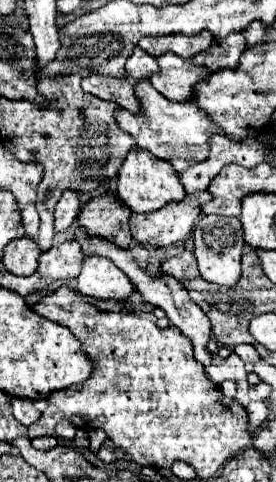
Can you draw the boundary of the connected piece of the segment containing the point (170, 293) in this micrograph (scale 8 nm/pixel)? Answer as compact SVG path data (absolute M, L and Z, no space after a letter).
M77 226L75 228L75 240L81 244L81 250L85 256L105 256L109 260L115 262L117 268L121 268L129 280L133 282L133 286L137 288L137 292L143 296L145 302L153 304L153 306L159 306L161 310L167 312L167 318L171 320L173 326L177 326L185 336L191 338L193 346L195 346L195 358L203 364L203 366L209 366L213 362L213 354L207 350L207 342L209 342L209 336L211 336L211 324L209 324L209 318L205 316L205 312L201 312L201 308L197 308L197 304L193 304L193 300L189 300L189 292L185 292L185 286L179 282L179 280L173 280L171 276L153 276L149 274L145 268L141 268L137 264L137 260L131 256L129 250L123 250L123 248L117 248L117 244L113 244L111 240L101 240L101 236L85 236L83 228Z

